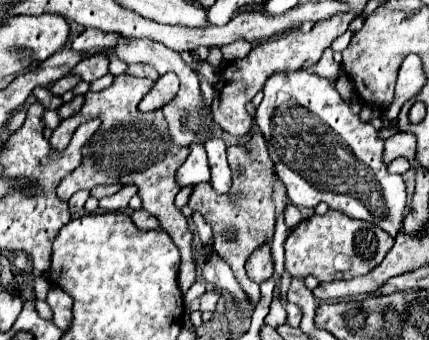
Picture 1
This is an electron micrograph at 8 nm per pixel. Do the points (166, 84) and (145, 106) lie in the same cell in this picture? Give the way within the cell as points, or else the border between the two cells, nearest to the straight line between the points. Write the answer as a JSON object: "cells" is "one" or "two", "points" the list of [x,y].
{"cells":"one","points":[[159,98]]}

